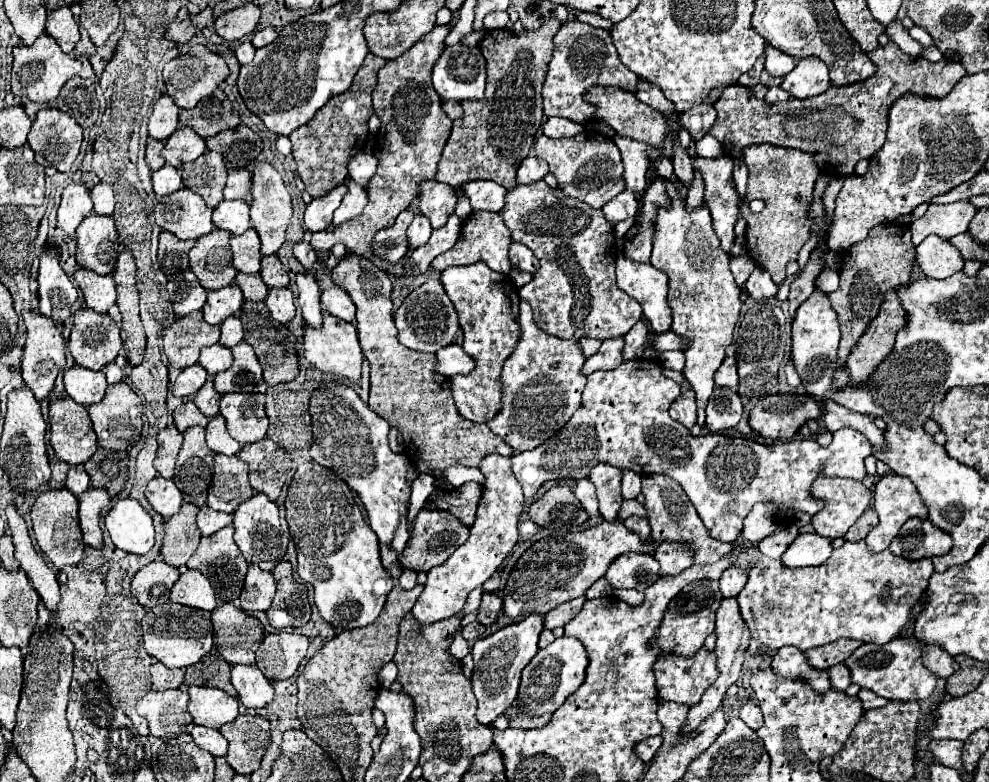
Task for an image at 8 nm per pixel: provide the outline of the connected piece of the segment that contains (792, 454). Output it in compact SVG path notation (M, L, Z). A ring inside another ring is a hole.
M632 359L624 361L612 371L594 371L592 375L588 375L588 383L582 393L582 403L572 415L572 419L554 437L546 439L536 449L512 455L512 473L522 485L524 495L528 499L534 497L538 487L550 479L584 479L596 463L610 463L618 469L632 469L645 475L670 475L682 485L710 535L720 541L736 541L742 531L744 517L756 503L776 505L777 520L780 519L781 507L781 524L787 525L794 520L796 513L816 515L820 507L824 507L824 503L820 503L820 499L812 499L810 493L812 483L818 475L864 479L864 459L872 455L872 445L860 431L854 429L836 431L828 447L820 447L815 439L790 439L784 443L762 445L744 437L726 437L716 433L704 437L690 435L690 431L682 423L674 421L668 415L670 403L676 401L682 391L678 383L674 383L662 373L662 369L664 367L654 359Z

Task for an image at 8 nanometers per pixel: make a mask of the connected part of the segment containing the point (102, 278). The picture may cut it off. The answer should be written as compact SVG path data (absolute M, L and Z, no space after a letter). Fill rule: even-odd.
M78 269L74 273L76 283L82 289L86 305L98 313L108 313L116 303L116 283L112 275L98 275L90 269Z

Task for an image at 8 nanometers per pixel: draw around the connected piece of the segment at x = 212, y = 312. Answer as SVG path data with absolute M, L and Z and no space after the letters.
M228 285L228 287L222 287L222 289L208 291L208 301L206 301L202 313L204 313L204 319L208 323L212 323L212 325L218 323L220 325L228 317L238 315L242 303L244 303L244 297L242 297L240 287Z

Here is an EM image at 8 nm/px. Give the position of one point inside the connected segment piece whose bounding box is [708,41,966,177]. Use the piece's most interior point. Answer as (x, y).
(845, 124)

